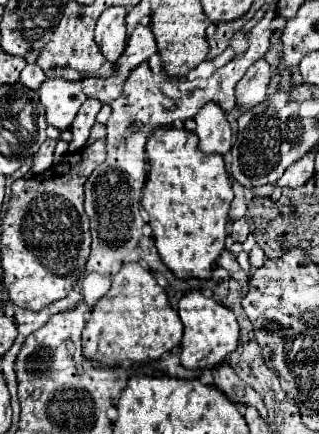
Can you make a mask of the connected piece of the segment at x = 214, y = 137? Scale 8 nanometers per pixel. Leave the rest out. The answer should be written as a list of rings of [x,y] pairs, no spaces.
[[[210,103],[204,105],[198,115],[196,115],[196,135],[200,139],[198,147],[206,153],[220,153],[226,155],[232,147],[232,133],[230,133],[230,125],[226,121],[226,115],[222,113],[222,109],[218,109],[218,105]]]

